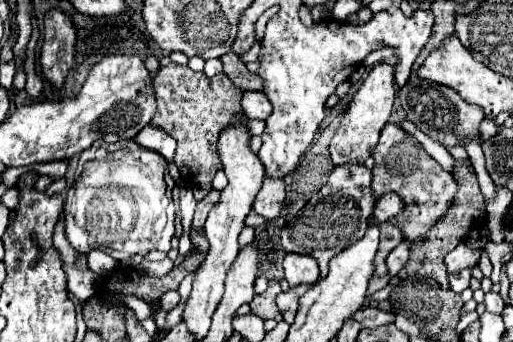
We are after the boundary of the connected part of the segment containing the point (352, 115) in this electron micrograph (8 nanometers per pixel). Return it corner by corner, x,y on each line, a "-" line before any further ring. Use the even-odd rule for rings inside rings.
395,64
373,66
369,76
359,86
357,94
351,98
347,114
345,114
341,126
337,128
337,134
331,140
329,152
331,152
331,160
335,166
351,164
351,162
363,164
371,156
371,152
379,140
379,134
389,120
393,100
395,100
395,92
397,92
397,88
395,88

